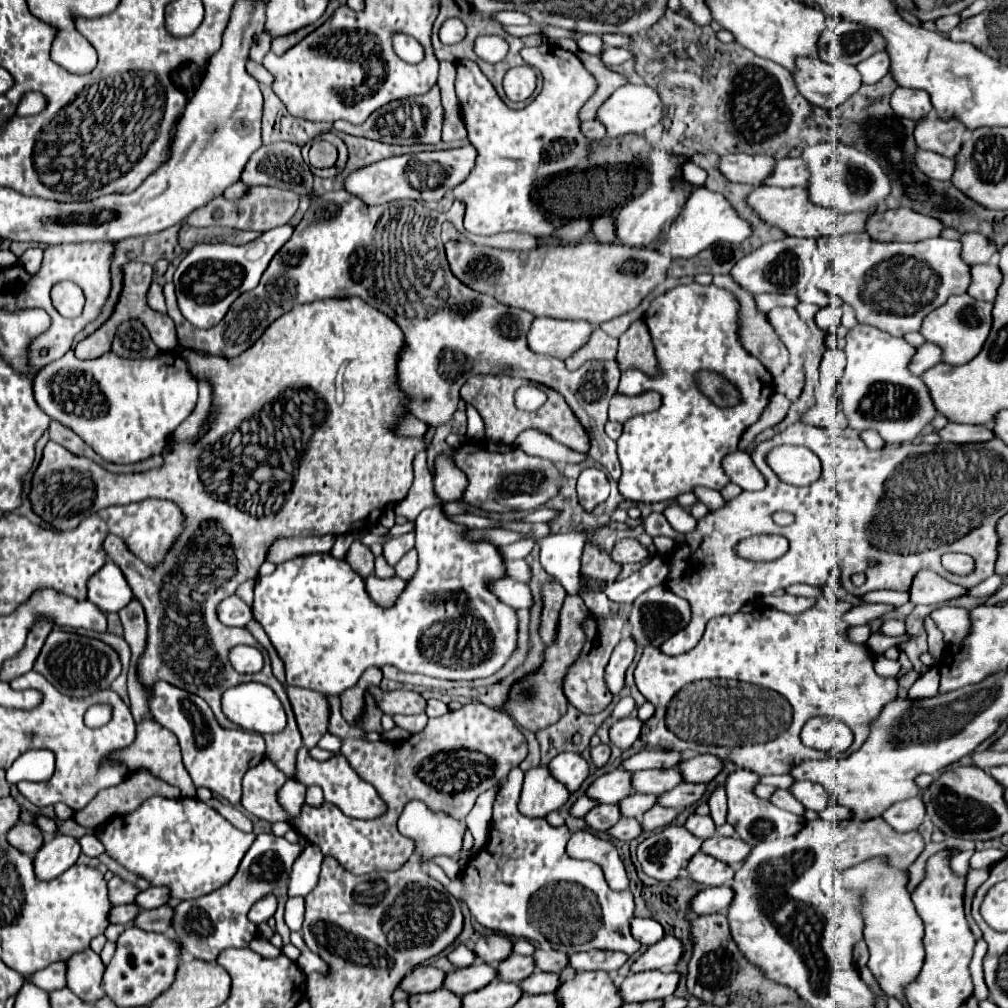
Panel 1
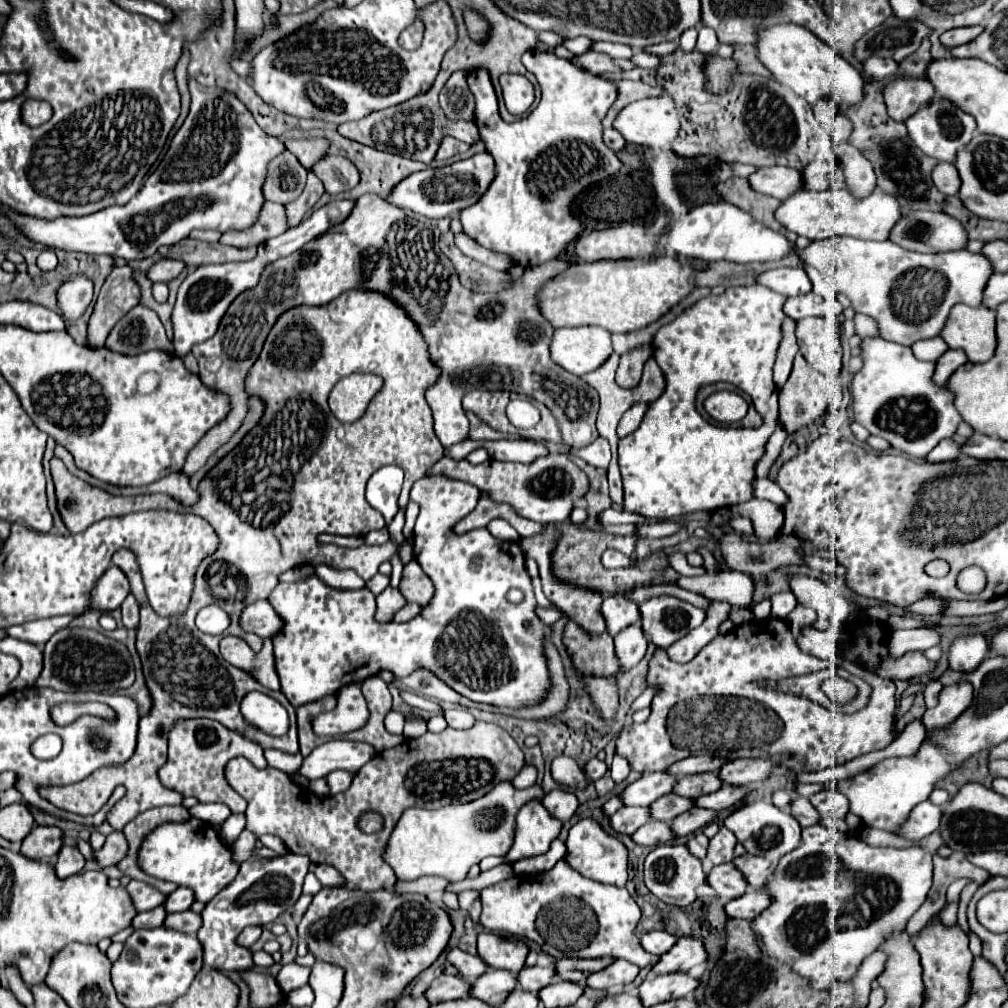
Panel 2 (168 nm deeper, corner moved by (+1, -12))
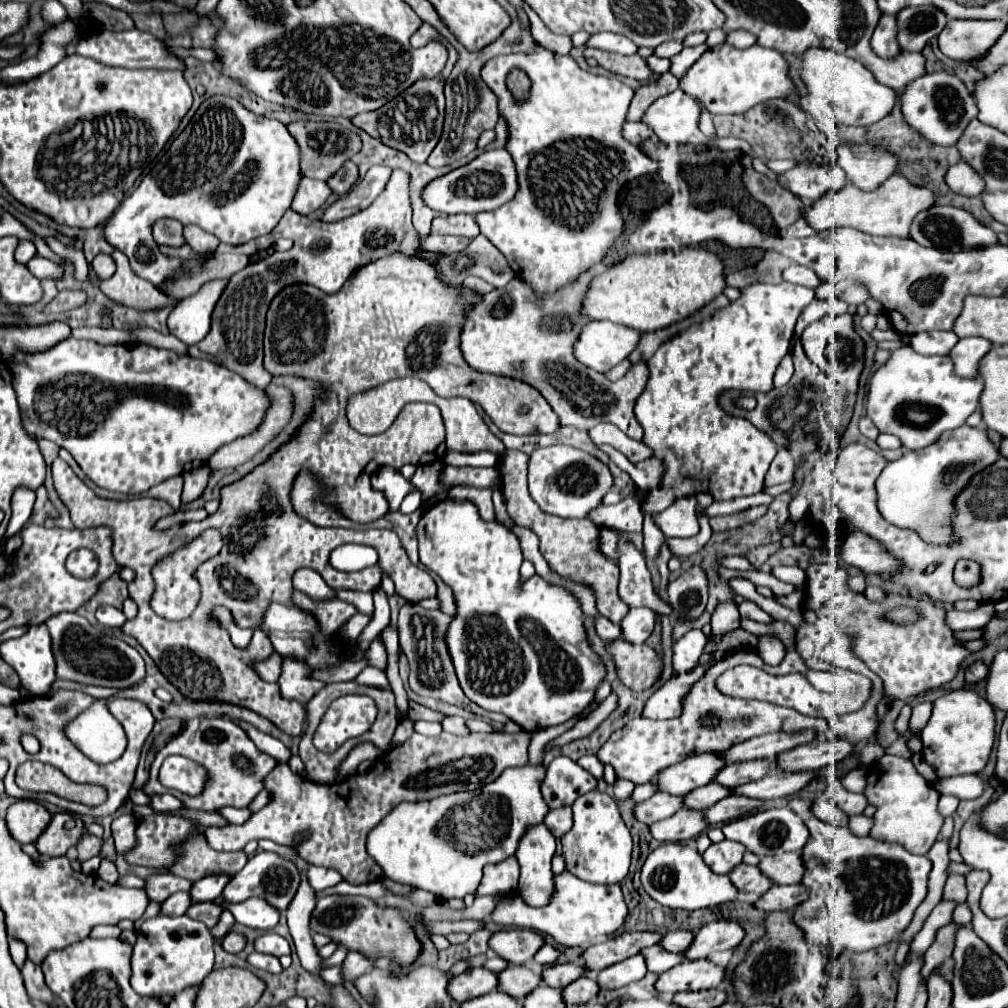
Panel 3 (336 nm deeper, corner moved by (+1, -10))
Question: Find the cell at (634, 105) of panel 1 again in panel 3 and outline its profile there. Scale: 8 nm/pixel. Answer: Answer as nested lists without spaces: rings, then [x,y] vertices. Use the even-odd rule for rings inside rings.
[[[676,89],[656,99],[644,113],[642,123],[662,143],[698,143],[702,133],[698,129],[700,105],[682,89]]]

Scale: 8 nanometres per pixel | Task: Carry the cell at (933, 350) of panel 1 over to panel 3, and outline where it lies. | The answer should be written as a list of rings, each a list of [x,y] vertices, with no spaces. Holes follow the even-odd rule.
[[[966,337],[960,339],[954,349],[950,351],[950,359],[954,363],[954,373],[960,377],[976,377],[978,359],[990,351],[990,343],[986,339],[978,337]]]

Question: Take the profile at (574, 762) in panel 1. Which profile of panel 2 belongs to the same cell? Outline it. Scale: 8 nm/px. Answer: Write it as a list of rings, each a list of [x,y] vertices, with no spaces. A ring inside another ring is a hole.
[[[554,789],[552,793],[546,793],[542,805],[546,807],[546,811],[550,811],[550,815],[562,823],[570,821],[576,813],[578,801],[576,795],[566,791],[566,789]]]

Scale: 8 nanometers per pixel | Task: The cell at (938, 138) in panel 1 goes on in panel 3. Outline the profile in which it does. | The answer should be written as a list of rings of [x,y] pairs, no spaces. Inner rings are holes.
[[[944,71],[926,73],[916,79],[916,83],[908,85],[900,95],[900,107],[904,121],[914,131],[918,131],[926,141],[942,147],[954,147],[964,135],[968,123],[978,115],[978,107],[970,89],[956,75],[948,75]]]

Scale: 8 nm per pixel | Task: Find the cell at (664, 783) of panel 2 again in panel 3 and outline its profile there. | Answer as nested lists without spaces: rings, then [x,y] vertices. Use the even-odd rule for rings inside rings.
[[[700,753],[676,763],[674,767],[662,769],[650,783],[654,783],[662,793],[684,795],[686,791],[710,783],[724,765],[726,761],[716,753]]]

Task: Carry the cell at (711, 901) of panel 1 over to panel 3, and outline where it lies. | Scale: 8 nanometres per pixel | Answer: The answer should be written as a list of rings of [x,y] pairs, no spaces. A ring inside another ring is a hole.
[[[772,885],[758,901],[754,901],[754,907],[760,911],[788,911],[802,903],[808,897],[808,889],[800,885]]]

